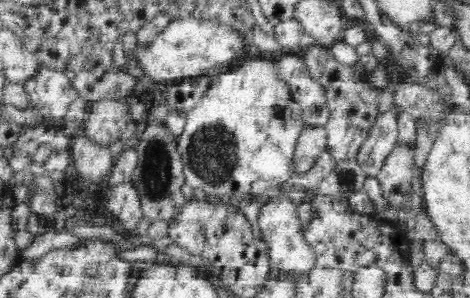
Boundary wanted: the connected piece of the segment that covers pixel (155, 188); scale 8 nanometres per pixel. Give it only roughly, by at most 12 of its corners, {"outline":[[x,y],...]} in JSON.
{"outline":[[150,116],[130,182],[142,216],[175,219],[187,203],[177,138]]}

